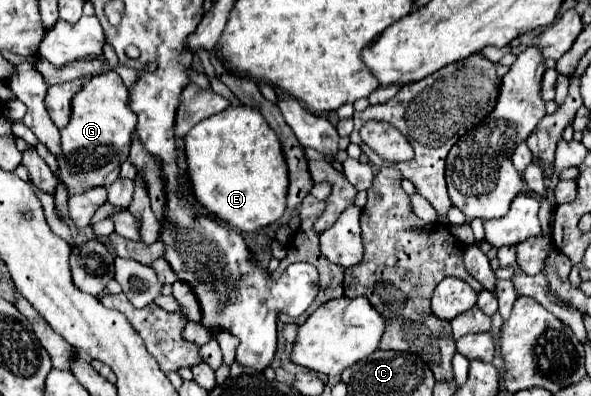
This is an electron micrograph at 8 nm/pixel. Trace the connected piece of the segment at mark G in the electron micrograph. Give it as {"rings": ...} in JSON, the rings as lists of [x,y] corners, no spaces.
{"rings":[[[106,71],[106,73],[94,75],[92,79],[88,79],[88,83],[72,99],[72,115],[70,115],[68,125],[64,129],[60,129],[62,155],[56,157],[58,159],[56,179],[58,179],[58,183],[62,183],[66,187],[68,197],[80,195],[94,187],[112,185],[112,181],[120,175],[122,159],[124,161],[128,159],[134,127],[136,127],[136,115],[132,113],[132,109],[128,109],[128,89],[120,81],[120,75],[114,71]]]}

